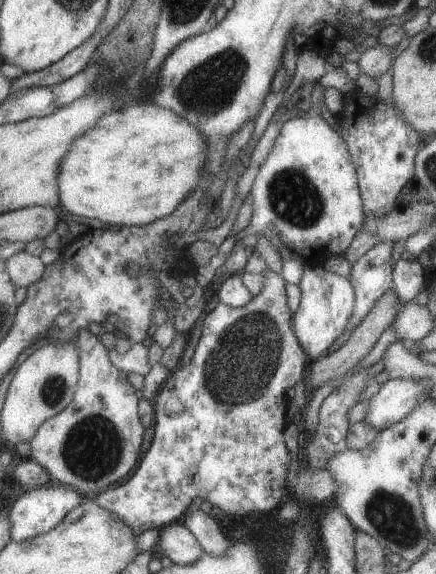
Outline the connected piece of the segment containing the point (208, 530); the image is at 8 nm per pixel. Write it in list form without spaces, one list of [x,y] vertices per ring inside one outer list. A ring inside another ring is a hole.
[[[201,509],[185,511],[181,522],[195,535],[204,552],[211,556],[225,556],[227,549],[233,544],[230,537],[221,530],[221,526]]]

